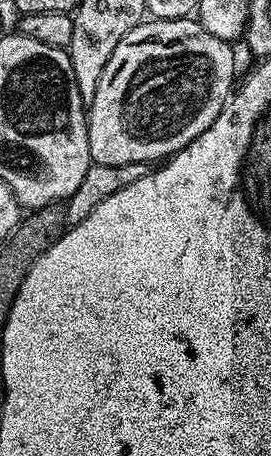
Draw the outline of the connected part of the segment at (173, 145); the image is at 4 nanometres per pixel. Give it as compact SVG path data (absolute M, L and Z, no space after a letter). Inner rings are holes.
M194 17L188 19L150 19L149 22L143 21L128 33L124 33L120 45L116 45L116 53L112 53L112 57L108 57L108 65L104 65L104 73L100 73L100 85L96 85L96 97L88 105L86 128L88 129L91 160L100 165L128 165L129 163L150 165L155 161L162 161L175 155L180 149L184 149L194 142L196 137L200 137L210 128L212 121L218 119L219 113L223 111L231 98L232 88L235 86L234 49L231 44L225 43L220 37L212 37L212 33L208 33L208 29L204 29Z

